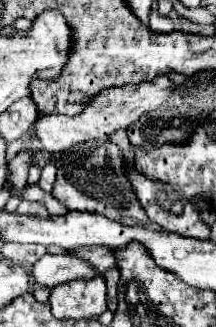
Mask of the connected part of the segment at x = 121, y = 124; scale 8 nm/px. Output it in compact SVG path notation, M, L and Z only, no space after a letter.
M160 75L154 81L144 81L144 83L138 83L138 85L108 87L108 89L96 93L96 97L92 97L86 103L86 107L74 117L40 115L36 119L36 137L42 141L42 149L52 153L52 155L62 153L62 151L70 149L72 145L78 145L78 143L84 143L84 141L108 139L114 131L130 127L144 113L154 111L162 101L166 101L166 99L162 99L162 93L166 93L168 87L174 87L174 85L170 83L170 79L166 75Z

